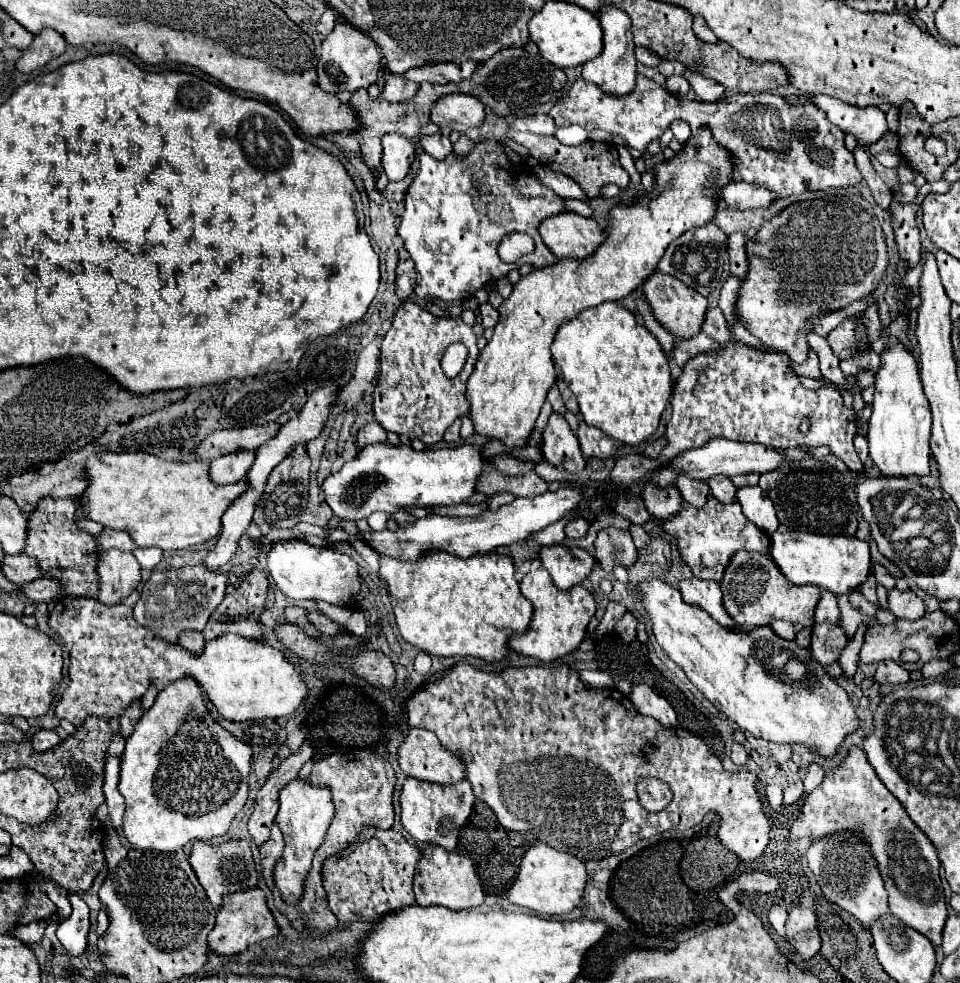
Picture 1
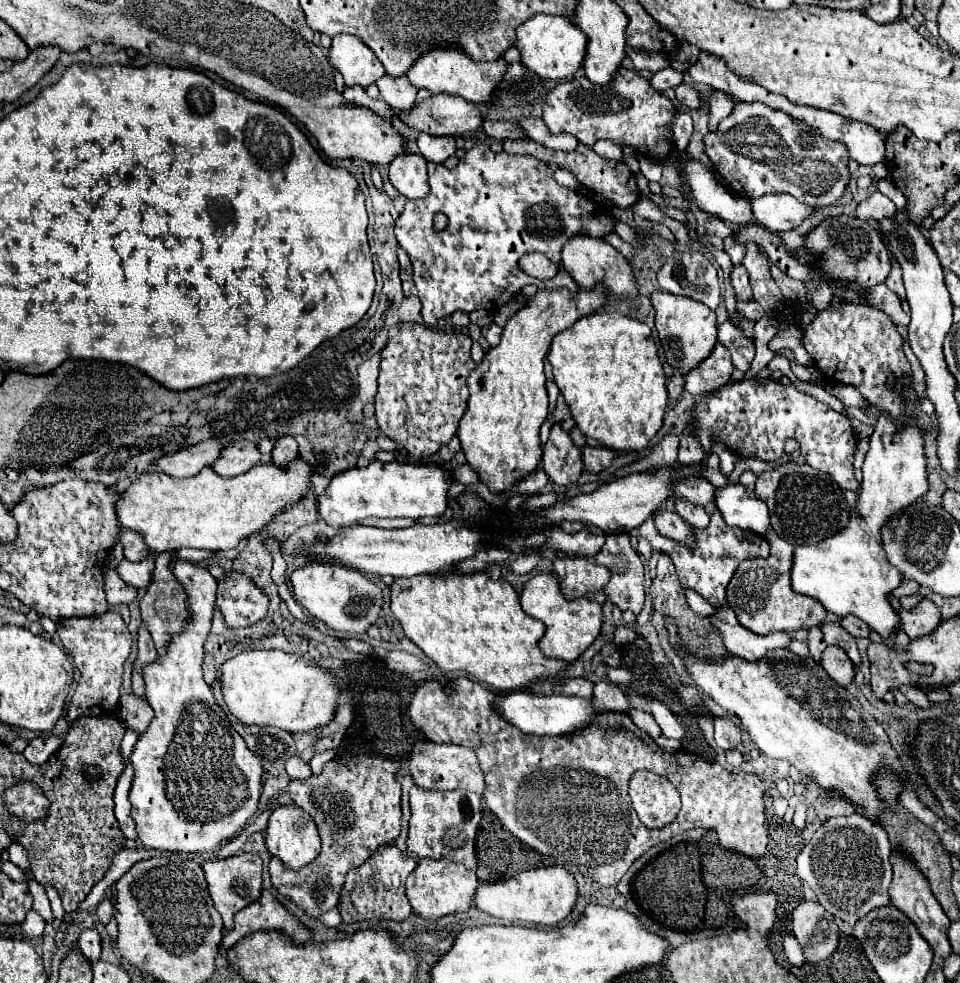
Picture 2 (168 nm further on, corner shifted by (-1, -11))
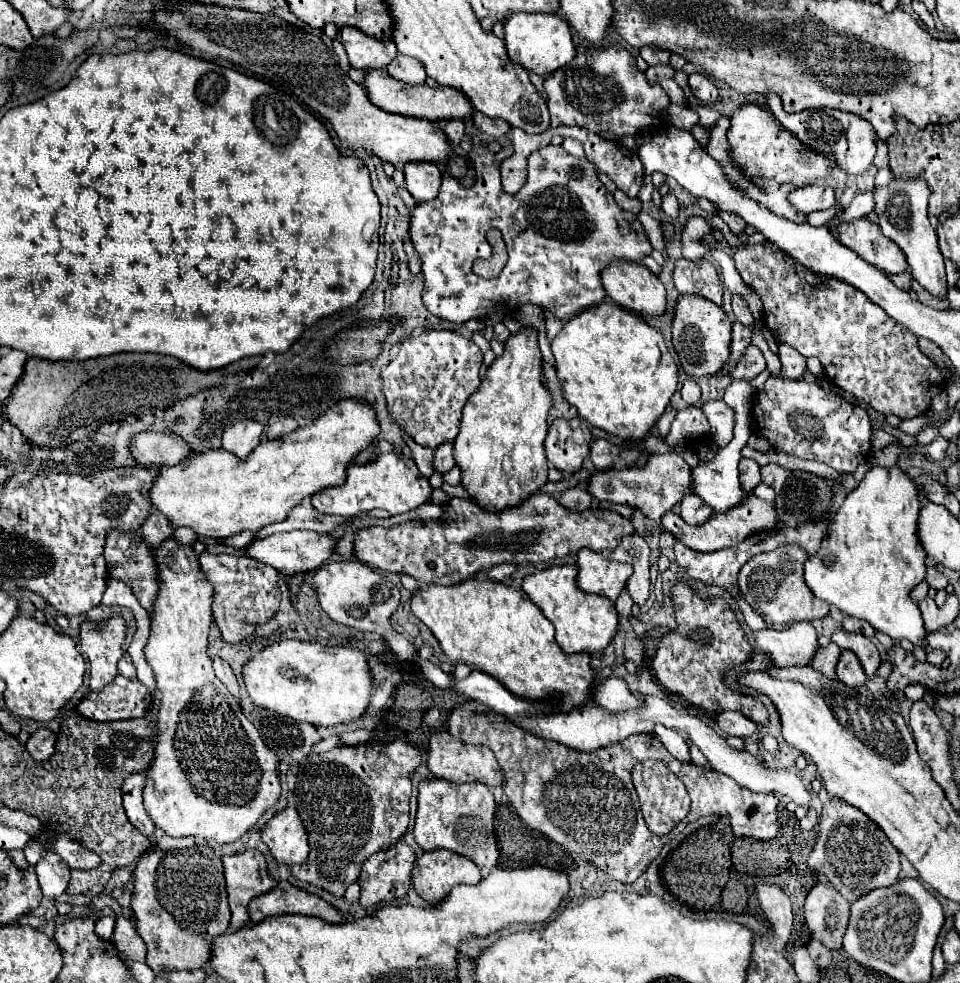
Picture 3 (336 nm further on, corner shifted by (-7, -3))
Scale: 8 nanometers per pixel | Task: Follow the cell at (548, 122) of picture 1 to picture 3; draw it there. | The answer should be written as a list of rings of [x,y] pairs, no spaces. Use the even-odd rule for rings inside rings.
[[[476,111],[474,115],[472,115],[472,119],[474,119],[474,123],[486,133],[486,135],[492,135],[492,137],[504,137],[508,131],[510,131],[510,127],[508,127],[508,123],[504,121],[504,119],[490,119],[488,115],[484,115],[484,113],[480,113],[480,111]]]

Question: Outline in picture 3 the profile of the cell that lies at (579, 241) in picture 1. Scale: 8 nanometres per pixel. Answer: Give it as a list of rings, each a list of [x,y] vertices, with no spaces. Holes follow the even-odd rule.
[[[612,261],[602,273],[602,285],[608,297],[620,307],[658,317],[666,307],[666,289],[658,277],[640,263]]]

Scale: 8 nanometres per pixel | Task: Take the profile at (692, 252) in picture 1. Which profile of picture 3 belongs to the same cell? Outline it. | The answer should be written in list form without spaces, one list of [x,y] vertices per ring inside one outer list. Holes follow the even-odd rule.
[[[678,259],[674,265],[674,285],[678,293],[694,293],[722,305],[722,281],[712,261],[698,263]]]

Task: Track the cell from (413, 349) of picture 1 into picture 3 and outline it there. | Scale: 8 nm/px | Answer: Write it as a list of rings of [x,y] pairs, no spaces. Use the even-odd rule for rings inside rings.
[[[424,329],[420,335],[408,335],[404,341],[400,341],[398,355],[382,371],[382,391],[390,417],[422,447],[436,449],[440,443],[452,441],[458,435],[462,407],[480,385],[480,367],[482,351],[472,339],[438,329]]]

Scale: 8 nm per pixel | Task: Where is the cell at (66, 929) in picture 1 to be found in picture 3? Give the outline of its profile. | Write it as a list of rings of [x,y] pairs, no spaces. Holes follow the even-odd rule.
[[[102,917],[96,921],[96,933],[102,939],[112,939],[114,933],[114,917]]]

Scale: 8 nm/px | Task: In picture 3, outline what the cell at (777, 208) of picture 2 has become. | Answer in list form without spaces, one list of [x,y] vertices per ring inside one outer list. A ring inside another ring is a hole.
[[[816,183],[816,185],[794,189],[788,195],[788,201],[802,215],[808,215],[812,211],[824,211],[824,209],[830,209],[830,207],[836,205],[836,197],[834,197],[832,187],[828,187],[824,183]]]

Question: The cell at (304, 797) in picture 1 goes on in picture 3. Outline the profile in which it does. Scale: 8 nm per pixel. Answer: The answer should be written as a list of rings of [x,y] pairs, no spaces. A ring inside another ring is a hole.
[[[286,807],[264,825],[262,841],[280,865],[300,865],[308,857],[308,831],[294,807]]]

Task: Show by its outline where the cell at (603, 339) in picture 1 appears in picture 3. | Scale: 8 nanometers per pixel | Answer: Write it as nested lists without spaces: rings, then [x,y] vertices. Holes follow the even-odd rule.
[[[600,303],[582,311],[570,319],[552,341],[552,353],[556,357],[556,373],[564,387],[564,397],[578,409],[578,415],[592,427],[622,439],[644,437],[664,413],[670,397],[676,391],[676,363],[664,345],[664,337],[642,321],[636,313],[622,309],[616,303]]]

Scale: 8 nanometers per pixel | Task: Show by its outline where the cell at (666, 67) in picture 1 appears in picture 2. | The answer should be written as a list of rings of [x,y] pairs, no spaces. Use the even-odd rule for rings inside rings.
[[[666,67],[666,69],[660,69],[656,71],[652,77],[650,77],[650,85],[656,89],[656,91],[666,91],[670,87],[678,87],[682,83],[682,73],[674,71],[672,67]]]

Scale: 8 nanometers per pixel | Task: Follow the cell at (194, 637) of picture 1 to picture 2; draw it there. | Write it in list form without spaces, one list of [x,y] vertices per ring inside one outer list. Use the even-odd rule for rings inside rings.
[[[206,655],[206,657],[204,657],[204,679],[206,679],[206,683],[210,683],[210,685],[214,685],[214,683],[216,683],[214,657],[210,657],[210,655]]]

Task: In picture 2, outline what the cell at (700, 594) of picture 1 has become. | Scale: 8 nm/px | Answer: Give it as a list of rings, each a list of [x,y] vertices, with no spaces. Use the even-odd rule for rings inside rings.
[[[730,607],[718,609],[710,621],[720,629],[724,643],[728,651],[736,657],[742,657],[746,661],[760,661],[768,651],[774,649],[788,649],[792,635],[786,631],[776,631],[766,637],[750,633],[746,627],[742,627]]]

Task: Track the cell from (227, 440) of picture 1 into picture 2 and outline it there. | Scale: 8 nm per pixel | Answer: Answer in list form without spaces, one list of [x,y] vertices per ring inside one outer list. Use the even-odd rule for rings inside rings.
[[[202,441],[190,447],[184,447],[172,455],[158,457],[152,463],[152,469],[158,473],[166,473],[170,477],[194,477],[202,471],[202,467],[212,465],[220,457],[222,445],[218,441]]]

